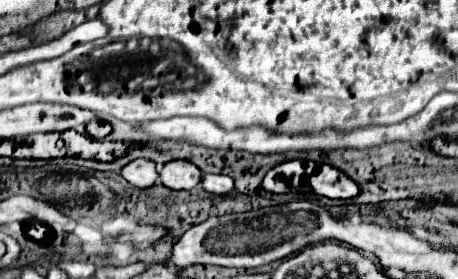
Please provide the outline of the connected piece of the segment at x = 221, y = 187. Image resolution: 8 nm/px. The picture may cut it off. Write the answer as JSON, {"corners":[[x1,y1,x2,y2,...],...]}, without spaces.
{"corners":[[204,174,202,188,212,194,228,194,230,190,234,190,234,182,232,178,222,176,222,174]]}

